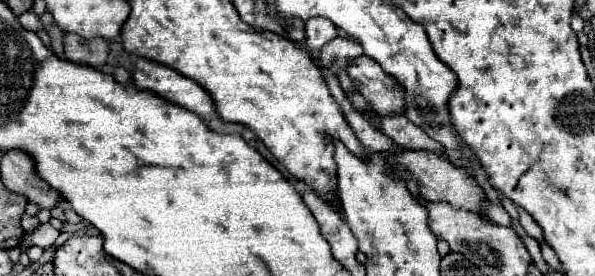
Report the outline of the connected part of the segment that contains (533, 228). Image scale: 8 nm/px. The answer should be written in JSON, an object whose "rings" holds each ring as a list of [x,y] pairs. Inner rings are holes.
{"rings":[[[517,207],[517,211],[519,212],[519,222],[524,230],[538,242],[544,242],[542,230],[530,214],[522,207]]]}

